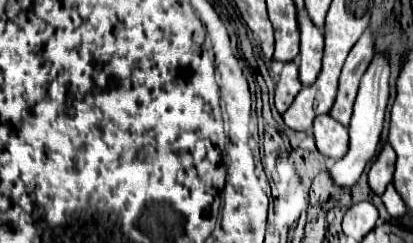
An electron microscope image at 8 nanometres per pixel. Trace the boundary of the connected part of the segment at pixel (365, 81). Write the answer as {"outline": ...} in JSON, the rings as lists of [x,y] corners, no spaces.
{"outline":[[[376,55],[372,59],[368,71],[364,73],[362,81],[360,81],[360,91],[358,91],[358,97],[356,97],[354,113],[352,113],[352,121],[350,121],[350,149],[330,169],[330,175],[334,179],[334,183],[340,185],[340,187],[352,187],[360,179],[366,163],[376,153],[380,133],[382,133],[382,123],[384,123],[384,109],[386,109],[386,103],[388,103],[388,75],[390,75],[390,67],[388,67],[386,57]]]}

